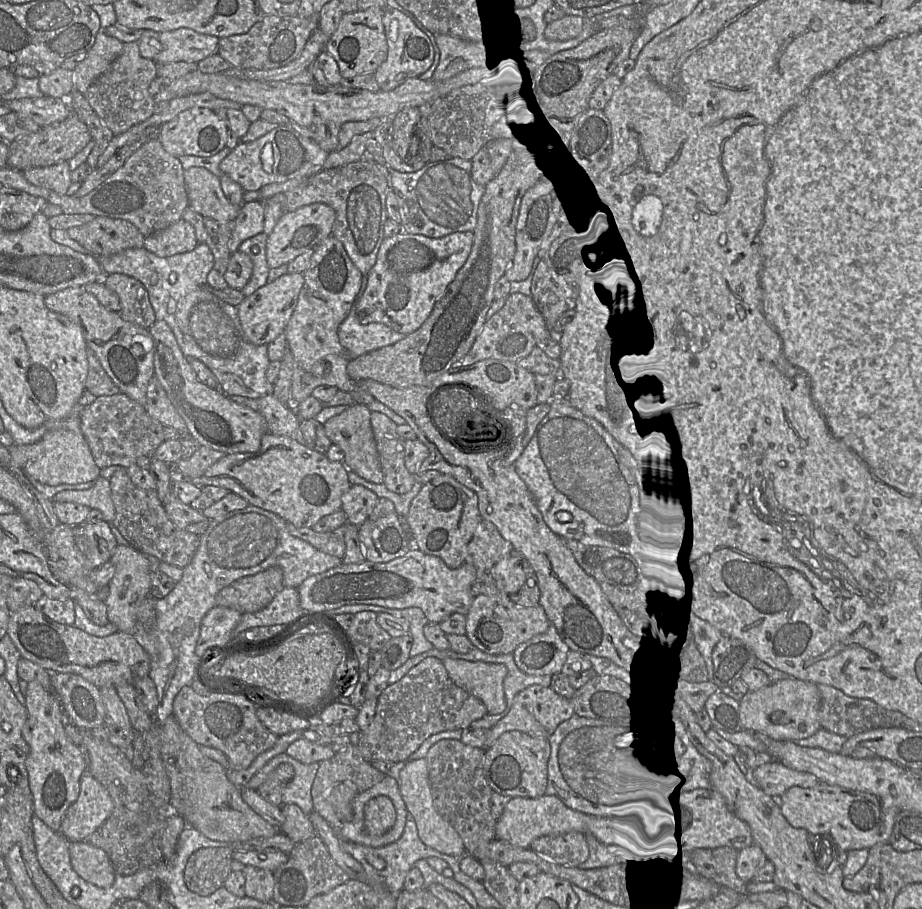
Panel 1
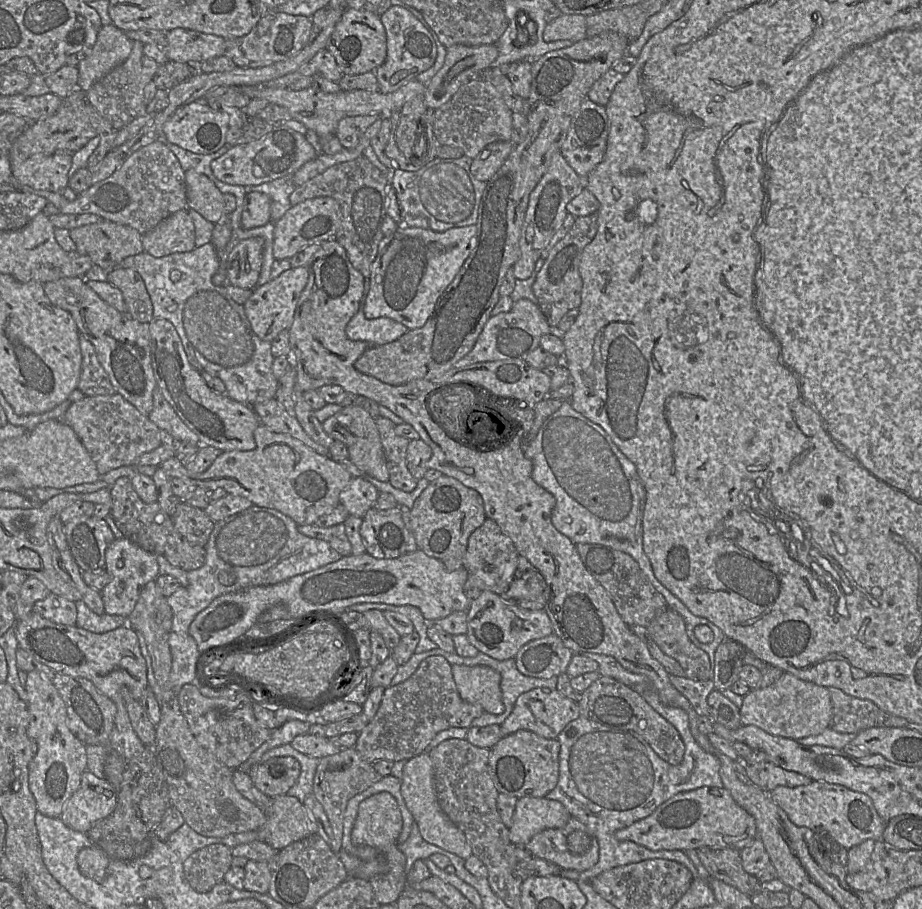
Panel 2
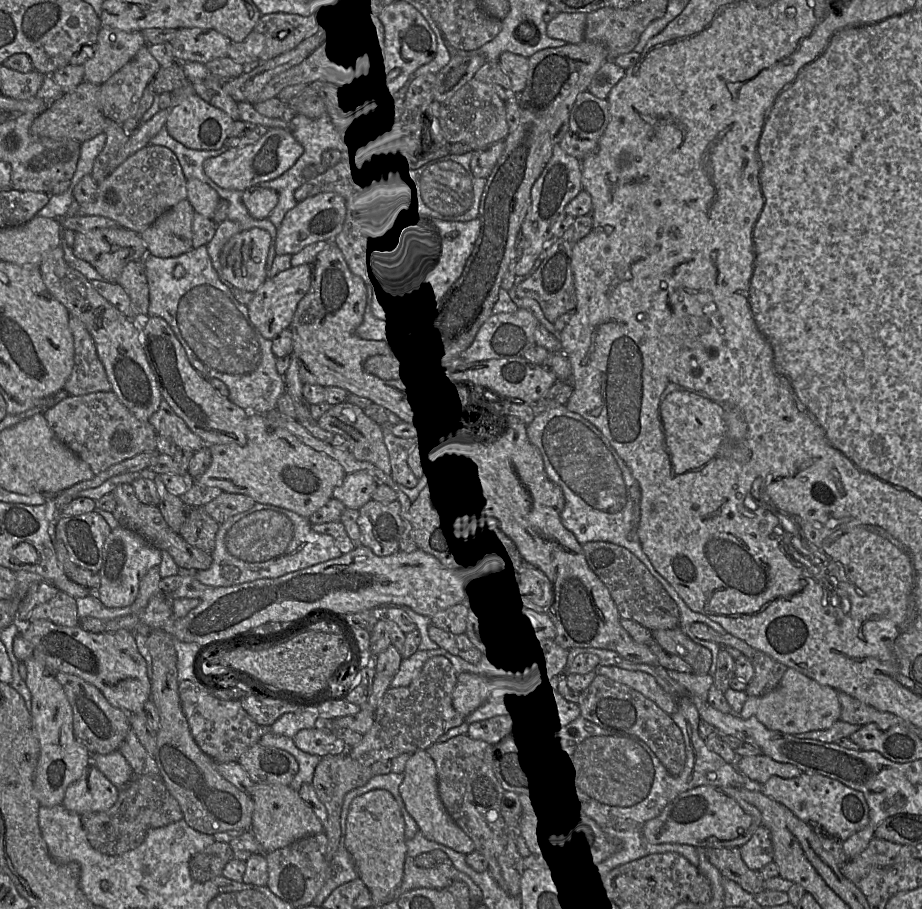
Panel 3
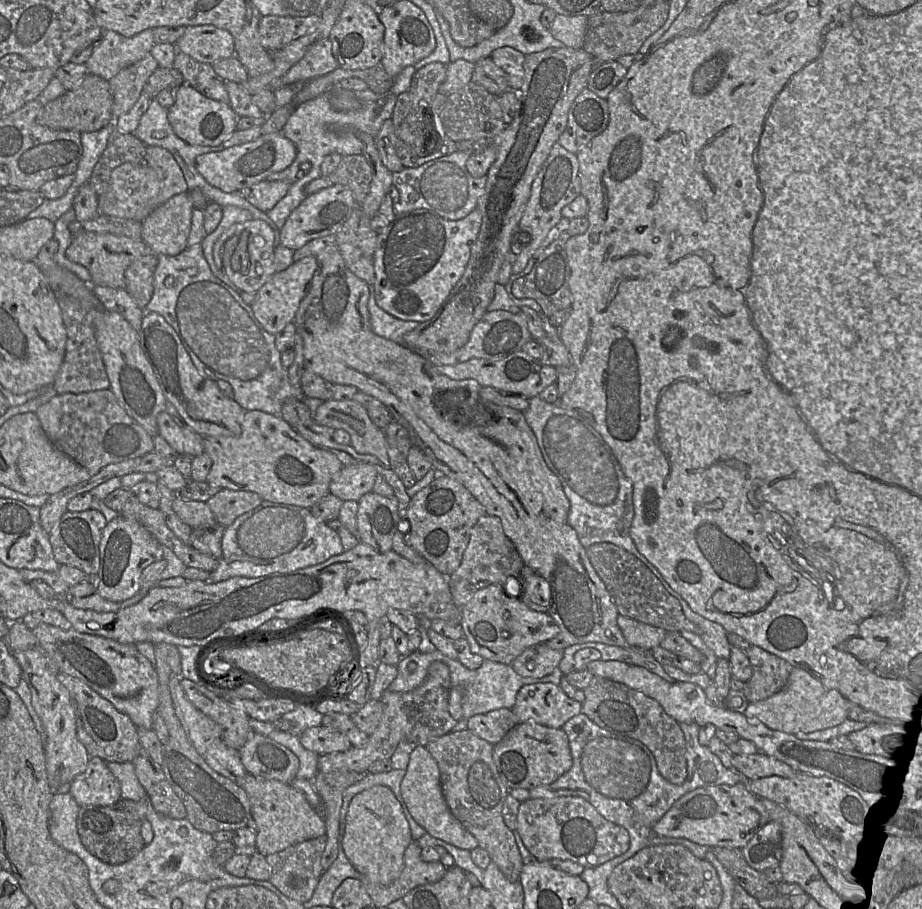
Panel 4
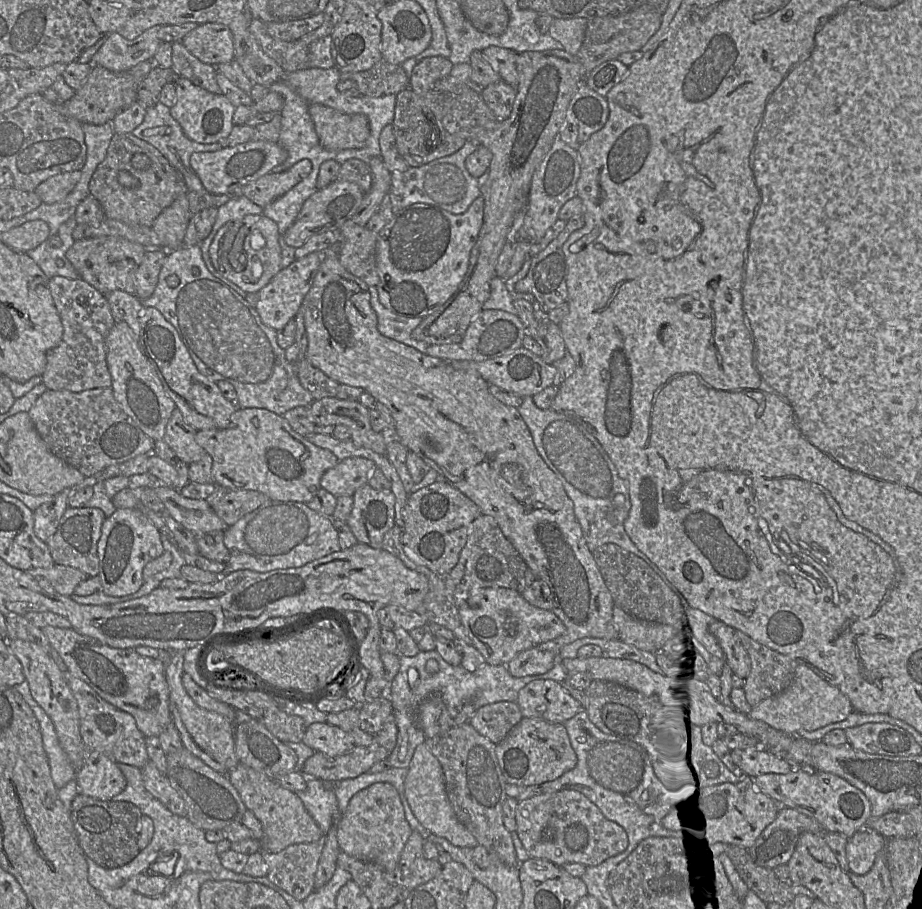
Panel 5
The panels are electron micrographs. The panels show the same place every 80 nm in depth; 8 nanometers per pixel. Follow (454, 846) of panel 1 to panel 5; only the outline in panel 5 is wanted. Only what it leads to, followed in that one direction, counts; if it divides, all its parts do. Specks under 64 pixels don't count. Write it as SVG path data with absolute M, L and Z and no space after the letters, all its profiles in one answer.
M425 743L418 745L414 751L404 781L404 794L414 816L431 834L459 847L474 848L478 845L473 834L457 818L446 793L442 766Z

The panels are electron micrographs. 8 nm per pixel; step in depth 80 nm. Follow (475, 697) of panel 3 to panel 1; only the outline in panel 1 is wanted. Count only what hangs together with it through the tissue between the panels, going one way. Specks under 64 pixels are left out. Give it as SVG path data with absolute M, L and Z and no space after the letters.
M447 657L444 667L455 685L480 699L490 715L504 712L506 700L503 681L507 668L503 664L465 661Z

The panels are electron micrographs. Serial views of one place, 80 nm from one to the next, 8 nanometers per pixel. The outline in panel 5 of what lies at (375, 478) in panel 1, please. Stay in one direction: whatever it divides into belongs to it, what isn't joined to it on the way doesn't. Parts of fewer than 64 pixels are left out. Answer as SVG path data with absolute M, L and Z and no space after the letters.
M337 397L314 400L307 407L307 417L317 426L346 425L356 446L387 454L387 445L381 433L371 427L369 409L358 400L340 400Z

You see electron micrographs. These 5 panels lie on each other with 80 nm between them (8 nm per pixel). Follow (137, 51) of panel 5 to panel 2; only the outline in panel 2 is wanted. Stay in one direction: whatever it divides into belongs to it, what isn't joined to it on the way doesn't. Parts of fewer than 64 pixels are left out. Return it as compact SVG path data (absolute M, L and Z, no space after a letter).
M113 24L101 27L90 55L77 68L77 88L88 91L111 70L122 64L131 54L133 41Z

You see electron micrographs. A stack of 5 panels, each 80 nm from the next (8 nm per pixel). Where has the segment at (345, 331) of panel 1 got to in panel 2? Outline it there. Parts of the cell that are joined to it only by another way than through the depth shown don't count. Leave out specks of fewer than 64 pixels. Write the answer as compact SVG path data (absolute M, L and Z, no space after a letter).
M361 307L346 326L346 335L353 341L364 341L371 346L391 343L409 329L403 324L386 317L367 319Z

